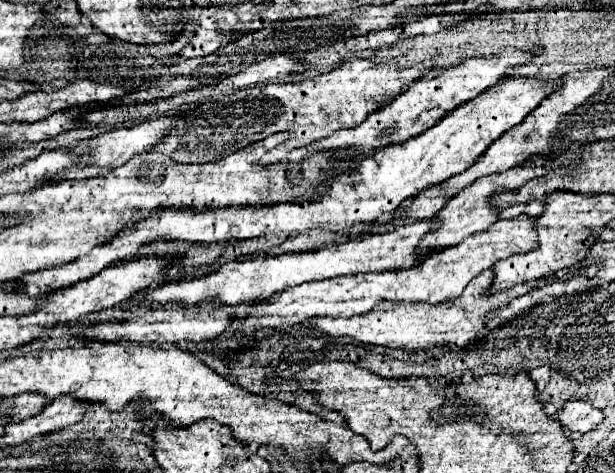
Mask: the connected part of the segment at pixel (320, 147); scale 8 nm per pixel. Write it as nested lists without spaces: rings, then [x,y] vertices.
[[[508,48],[498,56],[470,58],[454,68],[446,68],[438,78],[430,78],[430,80],[422,78],[416,84],[412,84],[412,88],[408,88],[404,96],[396,96],[392,104],[380,108],[380,112],[372,112],[372,116],[368,116],[368,120],[364,120],[364,124],[360,124],[358,128],[344,128],[340,132],[334,132],[332,136],[326,136],[324,140],[318,140],[316,144],[296,148],[282,160],[282,164],[288,164],[288,176],[296,180],[296,176],[300,176],[300,168],[296,168],[296,164],[300,164],[304,156],[312,156],[312,152],[340,152],[340,148],[360,148],[360,156],[366,156],[368,152],[374,152],[392,142],[400,144],[404,140],[410,140],[412,136],[418,136],[424,130],[438,124],[438,120],[442,120],[442,116],[446,116],[450,110],[458,108],[460,104],[466,104],[468,100],[474,100],[482,92],[482,84],[486,84],[486,74],[506,74],[506,72],[512,74],[518,66],[526,64],[530,56],[534,56],[536,52],[542,50],[520,52],[516,48]]]

